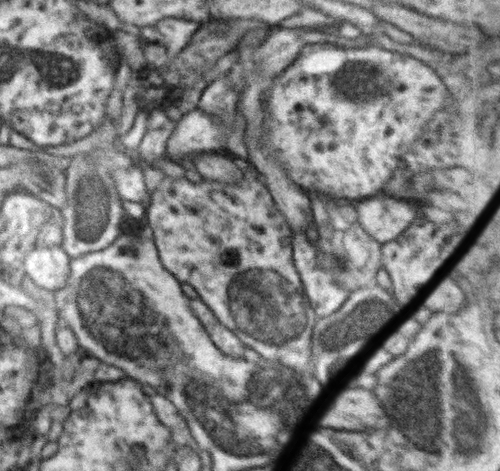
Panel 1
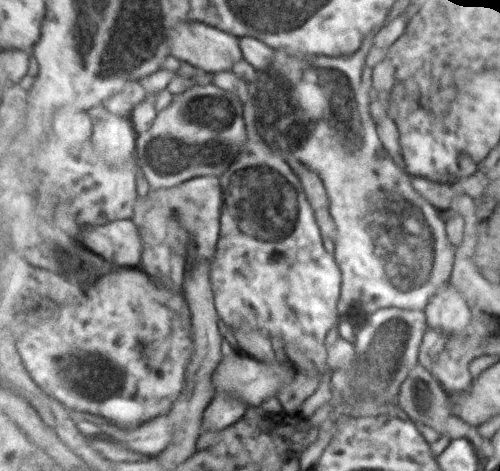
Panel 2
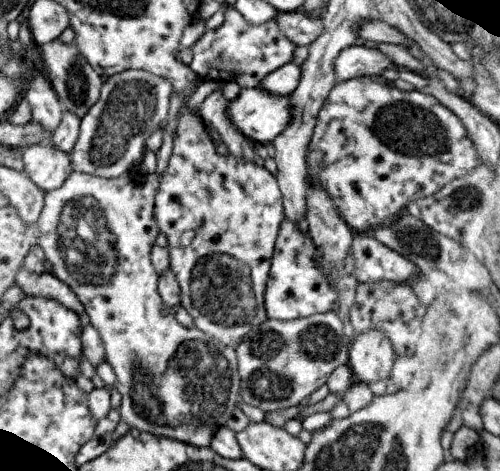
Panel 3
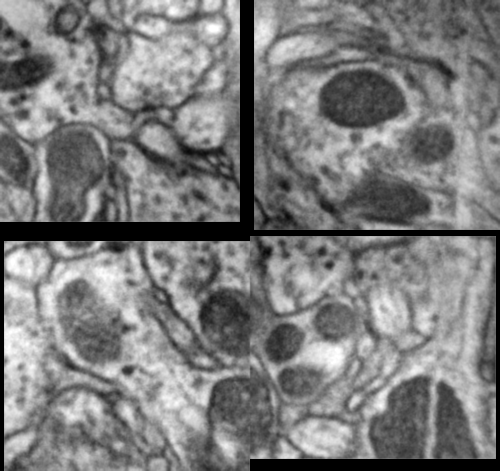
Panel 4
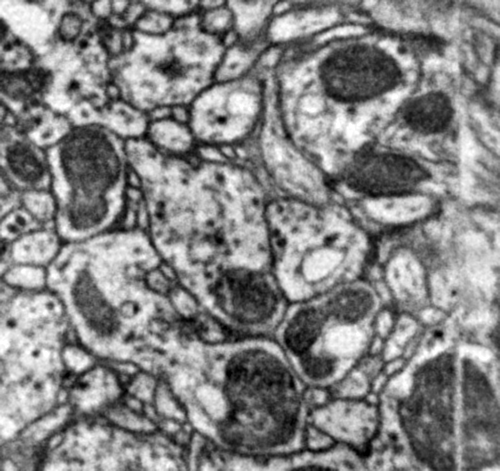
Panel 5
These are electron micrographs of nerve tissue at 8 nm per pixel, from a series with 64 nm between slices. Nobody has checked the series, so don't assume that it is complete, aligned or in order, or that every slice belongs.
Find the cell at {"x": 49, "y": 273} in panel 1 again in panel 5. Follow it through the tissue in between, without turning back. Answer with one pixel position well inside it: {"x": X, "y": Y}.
{"x": 38, "y": 248}

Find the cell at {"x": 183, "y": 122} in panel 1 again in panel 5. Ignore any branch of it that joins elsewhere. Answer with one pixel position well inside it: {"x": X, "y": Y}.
{"x": 224, "y": 114}

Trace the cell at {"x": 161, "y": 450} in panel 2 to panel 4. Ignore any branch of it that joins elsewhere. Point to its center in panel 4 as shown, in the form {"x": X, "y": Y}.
{"x": 295, "y": 47}

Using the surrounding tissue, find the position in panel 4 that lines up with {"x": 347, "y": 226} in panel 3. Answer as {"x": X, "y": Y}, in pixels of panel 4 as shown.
{"x": 331, "y": 211}

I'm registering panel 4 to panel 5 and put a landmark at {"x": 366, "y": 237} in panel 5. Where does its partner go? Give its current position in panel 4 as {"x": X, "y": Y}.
{"x": 351, "y": 255}

